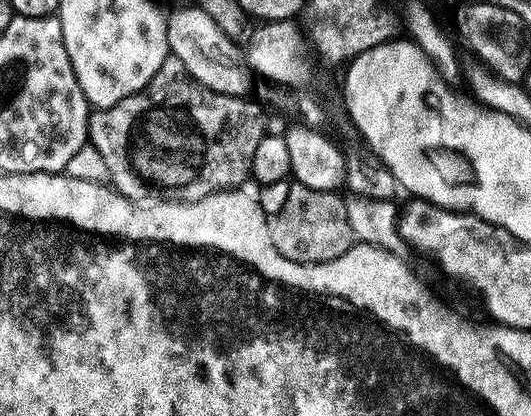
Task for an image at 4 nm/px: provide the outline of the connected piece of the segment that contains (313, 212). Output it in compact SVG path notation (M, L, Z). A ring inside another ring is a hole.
M293 182L286 205L281 212L271 216L268 224L274 249L278 249L282 257L290 257L290 261L299 263L329 263L342 257L353 244L348 242L348 204L340 197L335 191L319 191Z

